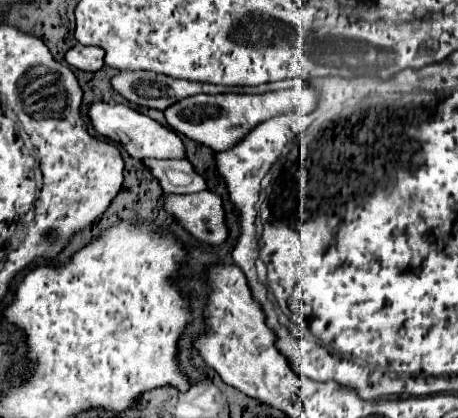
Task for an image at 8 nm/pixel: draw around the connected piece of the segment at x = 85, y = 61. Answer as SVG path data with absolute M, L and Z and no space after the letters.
M76 43L66 53L66 63L74 69L80 69L80 71L98 71L104 65L104 51L100 47Z

